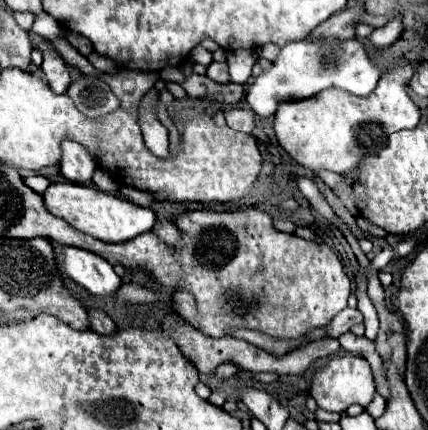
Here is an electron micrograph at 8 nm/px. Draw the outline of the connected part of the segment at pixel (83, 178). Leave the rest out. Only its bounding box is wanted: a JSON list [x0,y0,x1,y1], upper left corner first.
[61,140,97,184]

